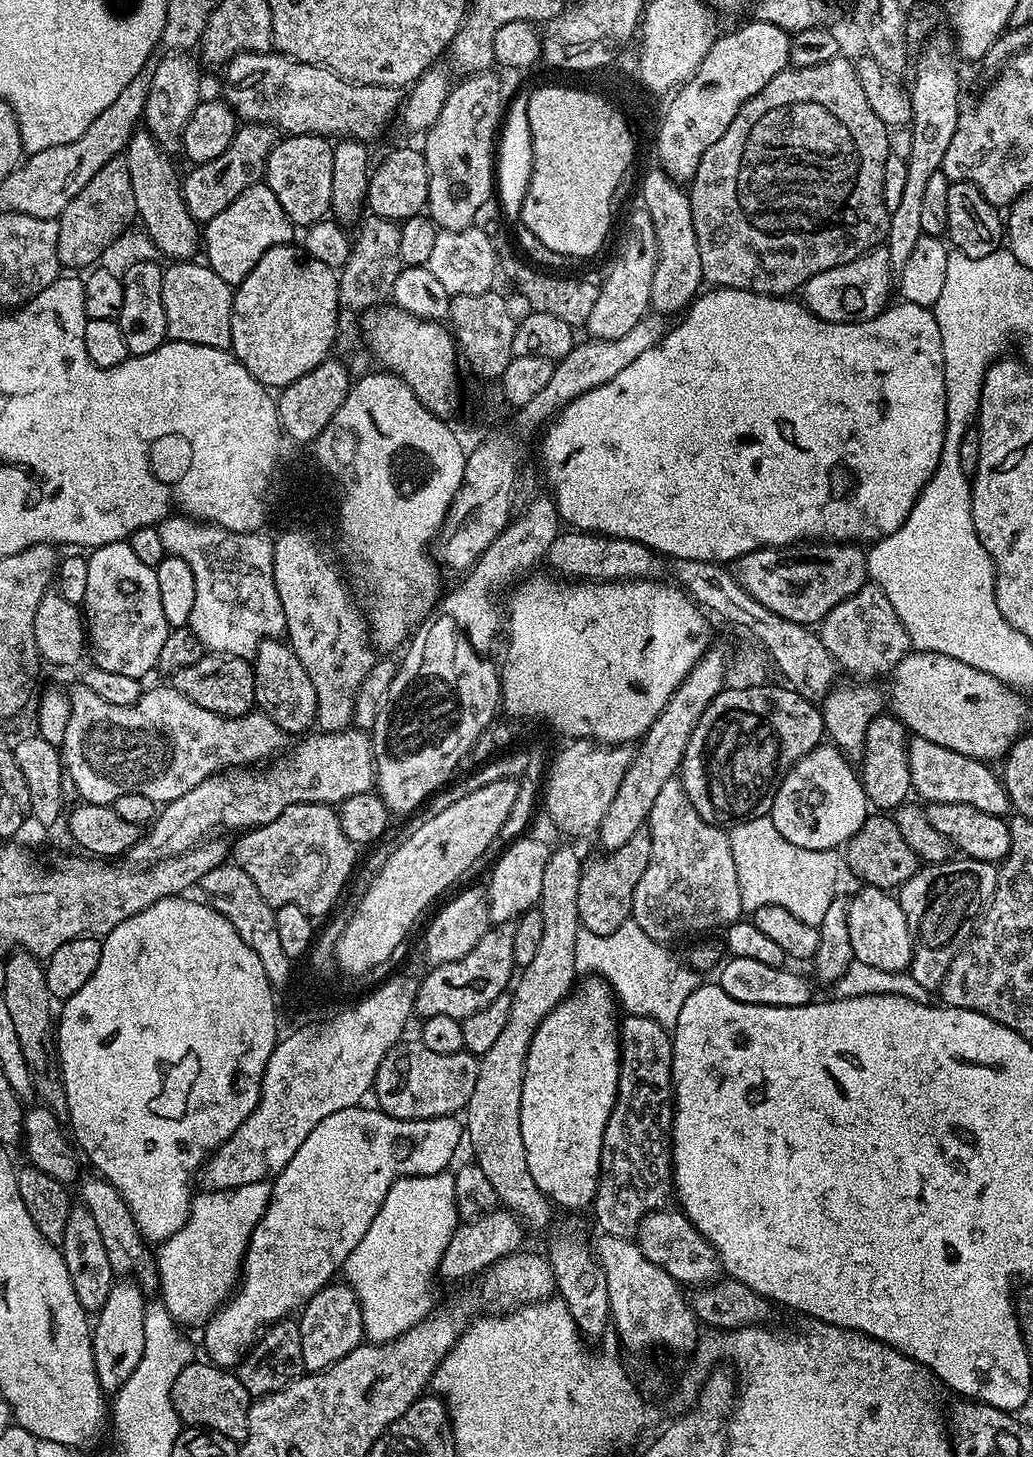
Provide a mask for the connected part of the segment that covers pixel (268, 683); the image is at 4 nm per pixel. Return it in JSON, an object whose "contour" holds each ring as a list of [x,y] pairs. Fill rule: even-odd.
{"contour":[[[280,638],[263,640],[251,665],[259,711],[265,712],[286,734],[307,733],[316,724],[318,694],[314,694],[314,682],[302,670],[302,662],[298,662],[298,654],[294,654],[291,644]]]}

